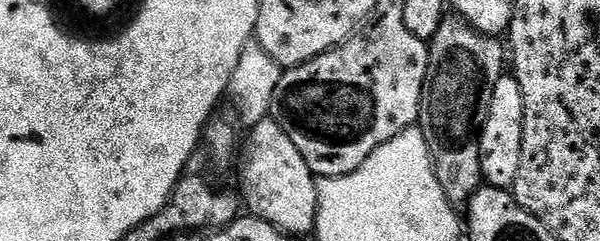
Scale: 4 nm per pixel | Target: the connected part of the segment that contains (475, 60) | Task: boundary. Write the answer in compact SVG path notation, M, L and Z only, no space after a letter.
M461 18L443 19L442 24L436 30L434 37L428 42L430 57L426 63L426 77L422 83L422 97L418 107L417 131L422 131L422 140L425 151L432 157L432 167L438 177L438 185L442 187L445 199L451 205L465 205L470 197L480 187L480 168L470 156L462 153L462 147L470 136L470 127L474 124L474 111L478 108L478 95L482 92L482 60L478 56L486 56L490 48L485 44L479 33L475 32L465 20Z

